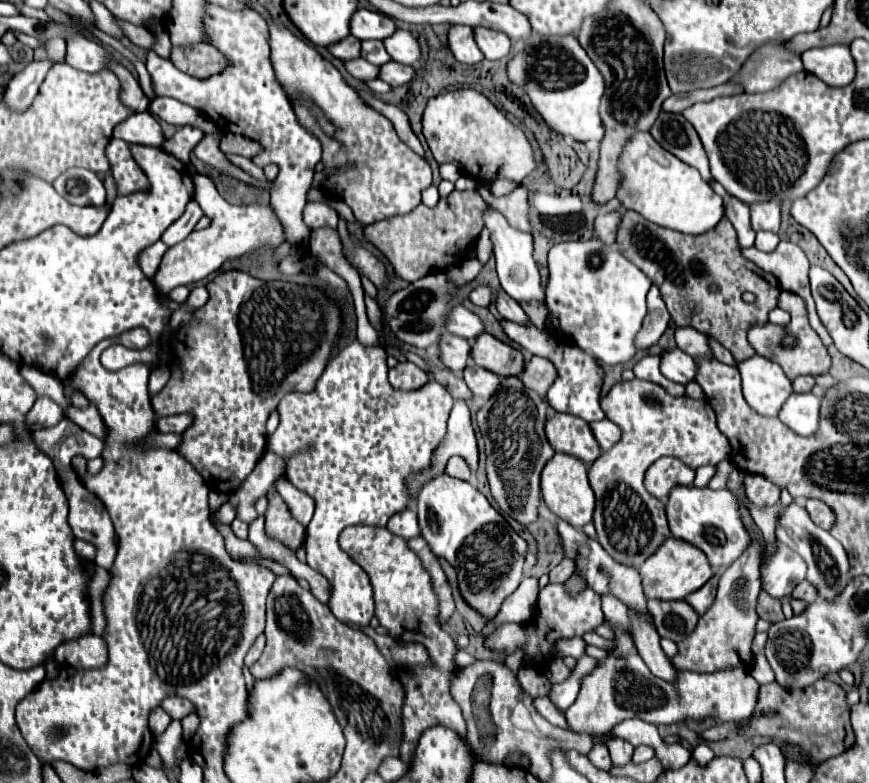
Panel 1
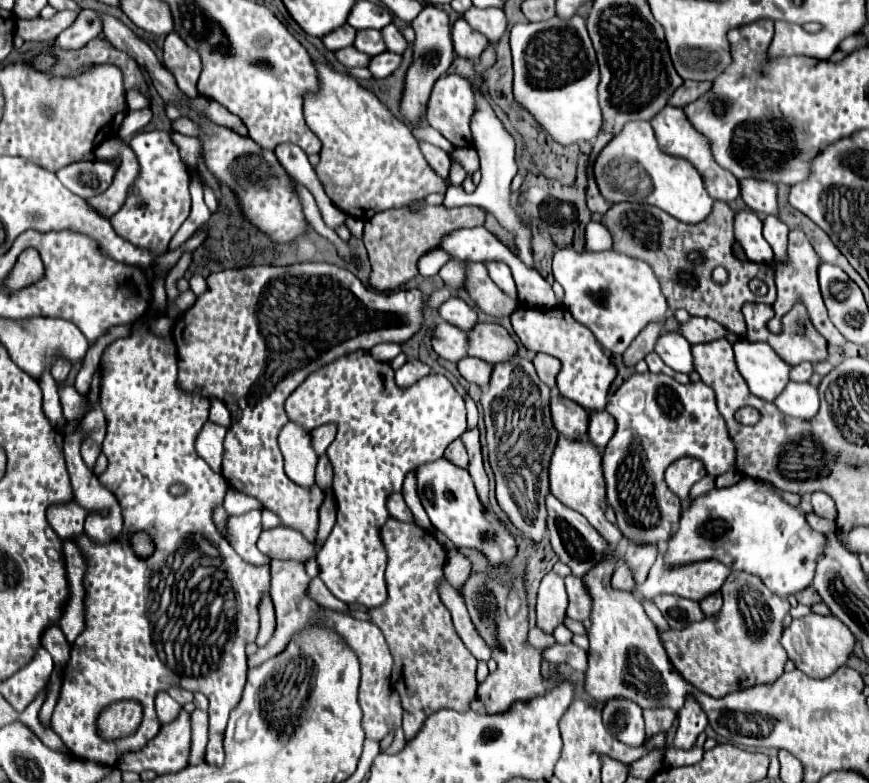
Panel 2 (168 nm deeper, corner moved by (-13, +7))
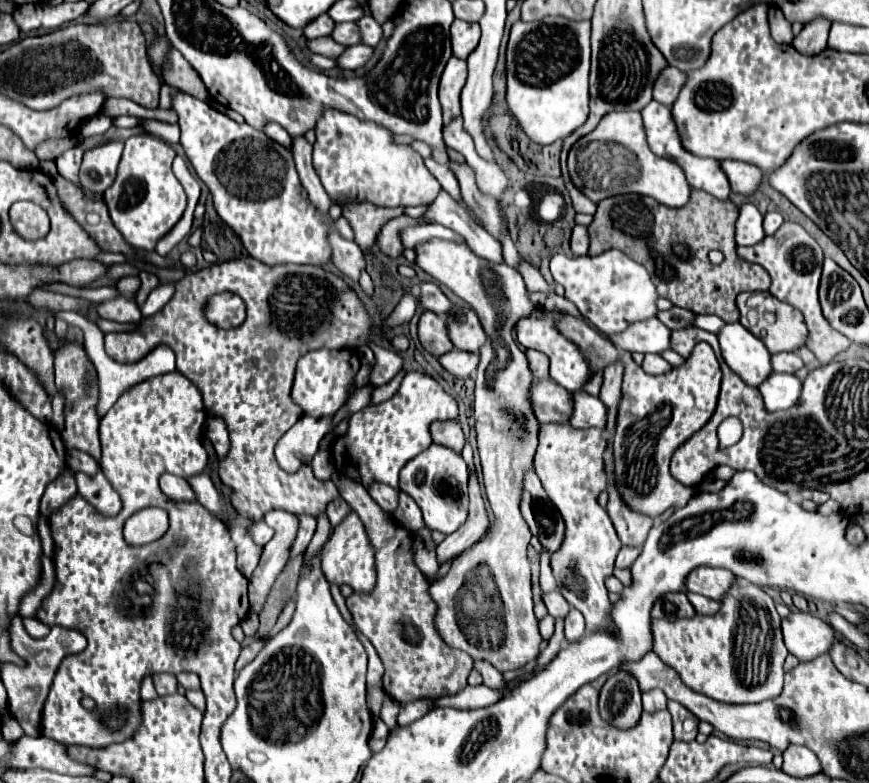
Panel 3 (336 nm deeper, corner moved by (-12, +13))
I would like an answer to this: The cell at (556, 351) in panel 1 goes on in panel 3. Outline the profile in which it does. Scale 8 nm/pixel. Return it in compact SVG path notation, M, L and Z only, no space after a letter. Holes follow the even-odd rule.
M557 310L545 312L543 318L541 318L539 312L533 312L531 316L521 318L521 320L517 322L517 328L515 328L515 330L517 330L517 340L519 340L519 344L521 344L523 348L533 348L533 350L539 350L539 352L547 354L547 356L549 356L549 362L551 362L551 364L549 364L549 376L551 376L559 386L563 386L565 390L577 392L577 390L583 390L585 382L591 378L591 376L589 376L589 364L587 364L587 360L583 358L581 350L553 328L553 316L555 316L555 314L561 314L561 312L557 312Z

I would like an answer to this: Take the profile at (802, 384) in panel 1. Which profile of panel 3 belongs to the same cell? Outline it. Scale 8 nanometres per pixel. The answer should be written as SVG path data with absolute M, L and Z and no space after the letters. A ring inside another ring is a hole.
M779 352L779 354L771 356L771 366L775 372L793 374L799 368L803 368L803 360L795 352Z

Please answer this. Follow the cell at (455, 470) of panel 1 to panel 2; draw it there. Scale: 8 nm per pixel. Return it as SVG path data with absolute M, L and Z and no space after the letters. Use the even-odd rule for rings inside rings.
M454 440L454 442L446 448L444 458L450 460L452 464L456 464L458 468L466 468L466 464L468 464L468 454L466 454L466 448L464 448L462 440Z

